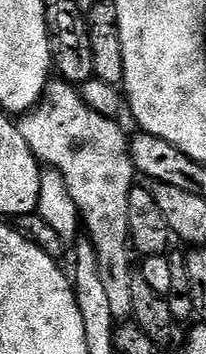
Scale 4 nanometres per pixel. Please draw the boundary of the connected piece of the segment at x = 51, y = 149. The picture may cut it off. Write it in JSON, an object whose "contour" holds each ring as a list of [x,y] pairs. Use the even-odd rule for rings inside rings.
{"contour":[[[54,78],[42,91],[38,103],[17,121],[17,125],[39,165],[58,171],[67,183],[67,190],[81,216],[81,227],[99,258],[112,318],[115,322],[126,322],[134,314],[132,278],[135,273],[130,269],[128,198],[136,187],[136,169],[130,153],[131,137],[126,136],[118,122],[115,117],[101,116],[94,110],[75,85]]]}

